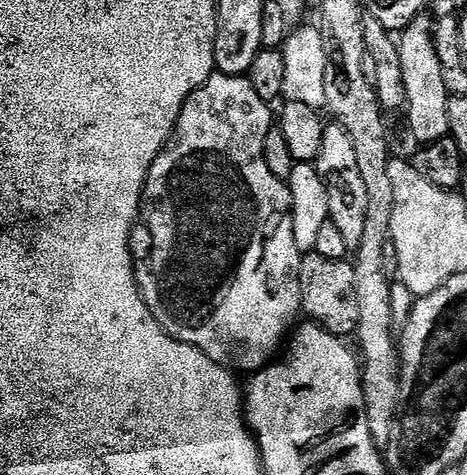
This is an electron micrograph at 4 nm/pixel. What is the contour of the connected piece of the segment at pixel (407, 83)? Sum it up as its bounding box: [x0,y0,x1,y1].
[398,16,449,144]

